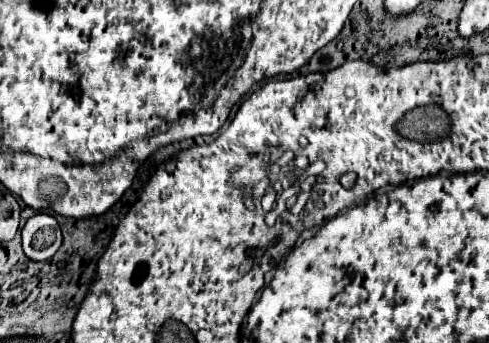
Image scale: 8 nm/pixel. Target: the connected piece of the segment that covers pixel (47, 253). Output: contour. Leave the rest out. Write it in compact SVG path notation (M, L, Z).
M35 213L27 219L23 231L23 251L33 261L49 261L61 247L61 229L53 215Z

